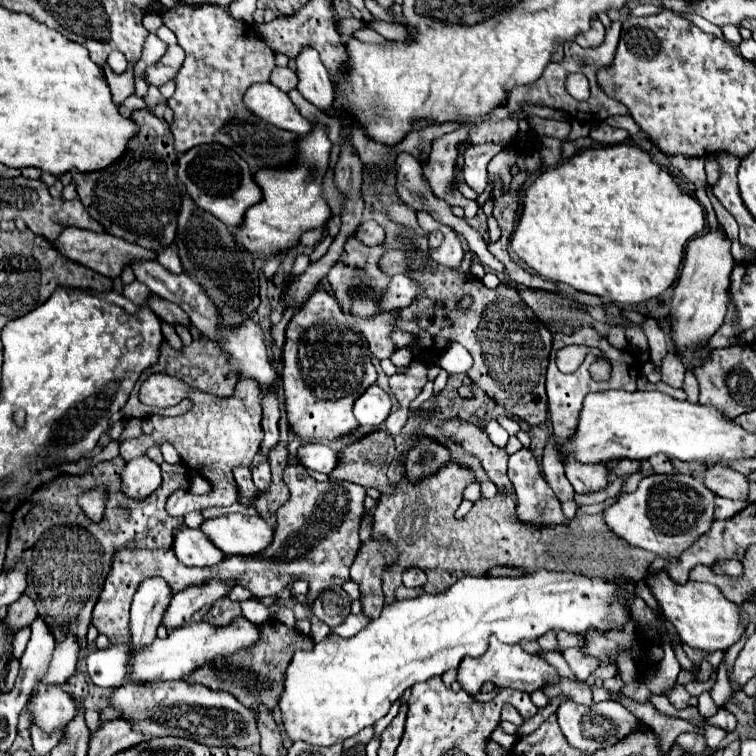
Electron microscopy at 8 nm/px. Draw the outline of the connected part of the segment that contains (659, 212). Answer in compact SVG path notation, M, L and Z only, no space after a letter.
M614 144L614 146L604 146L604 148L590 148L590 150L582 150L578 154L574 154L568 162L558 164L556 168L548 168L526 192L524 198L524 210L520 216L520 222L516 226L516 232L512 236L512 250L540 276L554 280L554 282L564 282L570 284L572 288L576 288L578 292L586 292L586 294L594 294L594 296L604 296L610 298L612 302L618 304L638 304L650 298L656 298L658 294L662 294L666 288L670 288L674 284L674 280L678 278L678 268L680 262L684 258L684 250L688 246L688 242L698 236L704 230L704 210L700 206L700 202L692 196L688 196L686 192L680 190L680 186L672 180L672 176L658 166L656 162L650 160L650 156L646 152L642 152L636 146L628 146L628 144Z

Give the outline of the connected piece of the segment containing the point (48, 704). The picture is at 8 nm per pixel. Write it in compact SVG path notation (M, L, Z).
M40 688L30 696L30 714L40 728L64 728L76 716L78 704L62 688Z

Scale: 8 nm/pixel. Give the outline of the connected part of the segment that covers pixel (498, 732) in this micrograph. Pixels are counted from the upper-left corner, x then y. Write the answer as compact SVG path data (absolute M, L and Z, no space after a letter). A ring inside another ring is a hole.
M498 726L498 728L496 728L496 730L494 730L494 732L491 734L491 739L501 745L507 751L512 750L511 748L514 746L514 744L516 744L517 740L515 736L506 734L500 726Z

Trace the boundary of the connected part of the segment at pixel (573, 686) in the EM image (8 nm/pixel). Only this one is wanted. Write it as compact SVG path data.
M564 678L564 684L560 684L560 688L548 688L548 694L546 694L546 696L554 698L554 696L558 696L558 694L566 694L566 696L570 696L570 698L576 700L576 702L590 706L590 704L592 704L592 694L590 694L588 684L590 684L590 682L576 684L576 682L570 682L570 680Z

